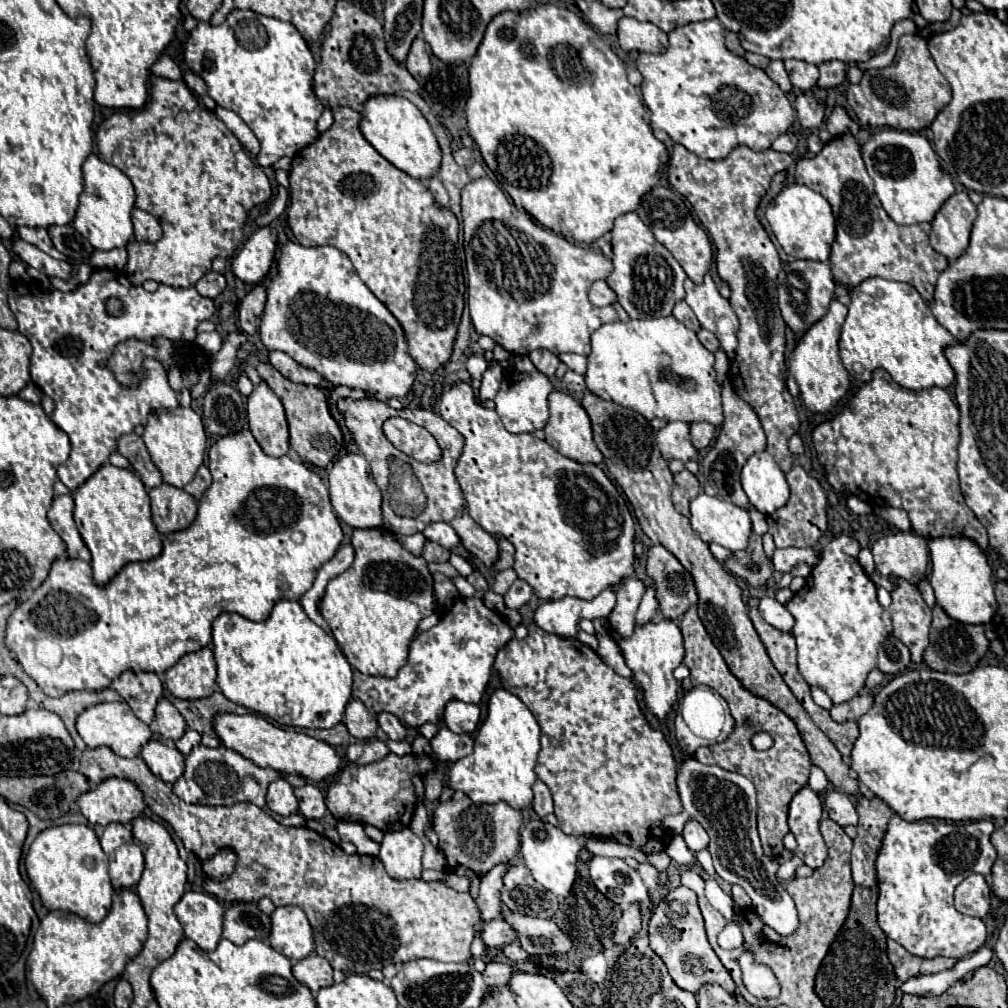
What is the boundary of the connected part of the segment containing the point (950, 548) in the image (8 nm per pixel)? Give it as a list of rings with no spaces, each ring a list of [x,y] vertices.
[[[936,537],[930,539],[930,559],[930,585],[936,593],[936,603],[960,623],[986,625],[998,609],[998,603],[994,597],[992,569],[984,551],[968,537]]]

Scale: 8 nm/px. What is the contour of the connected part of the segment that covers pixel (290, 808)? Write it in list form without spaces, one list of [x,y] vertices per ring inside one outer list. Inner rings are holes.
[[[282,777],[270,783],[266,801],[268,801],[268,807],[280,815],[290,815],[298,811],[298,799],[294,797],[292,785]]]

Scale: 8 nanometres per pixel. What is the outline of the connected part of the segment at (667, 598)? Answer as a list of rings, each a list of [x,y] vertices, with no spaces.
[[[652,545],[646,551],[646,575],[656,589],[658,611],[664,619],[678,621],[678,617],[698,603],[692,575],[662,545]]]

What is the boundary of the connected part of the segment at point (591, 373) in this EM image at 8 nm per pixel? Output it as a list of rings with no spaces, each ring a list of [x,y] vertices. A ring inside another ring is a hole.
[[[672,315],[654,317],[644,321],[614,321],[602,325],[592,335],[592,353],[588,355],[586,369],[586,387],[622,407],[630,407],[644,415],[646,419],[664,419],[664,421],[708,421],[716,427],[722,425],[722,403],[720,403],[720,385],[716,383],[714,373],[714,353],[708,351],[696,337],[694,331],[686,329]]]

